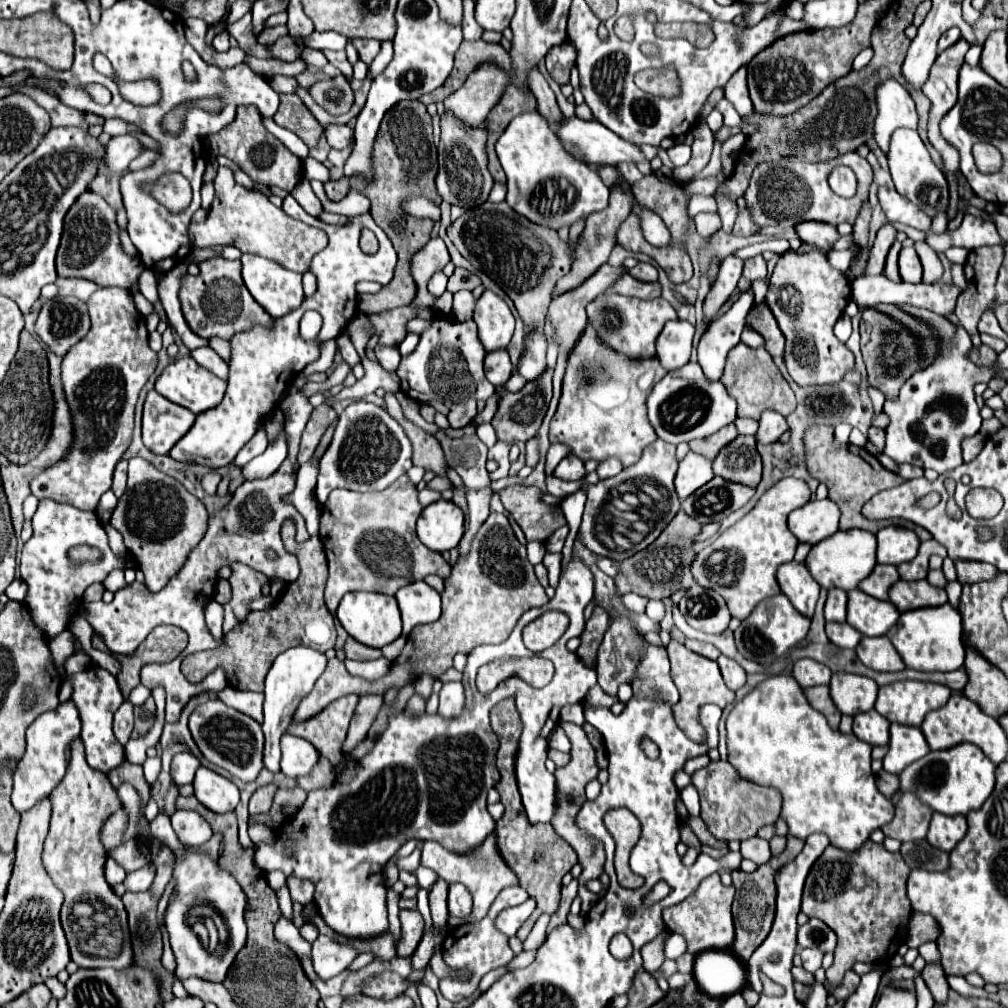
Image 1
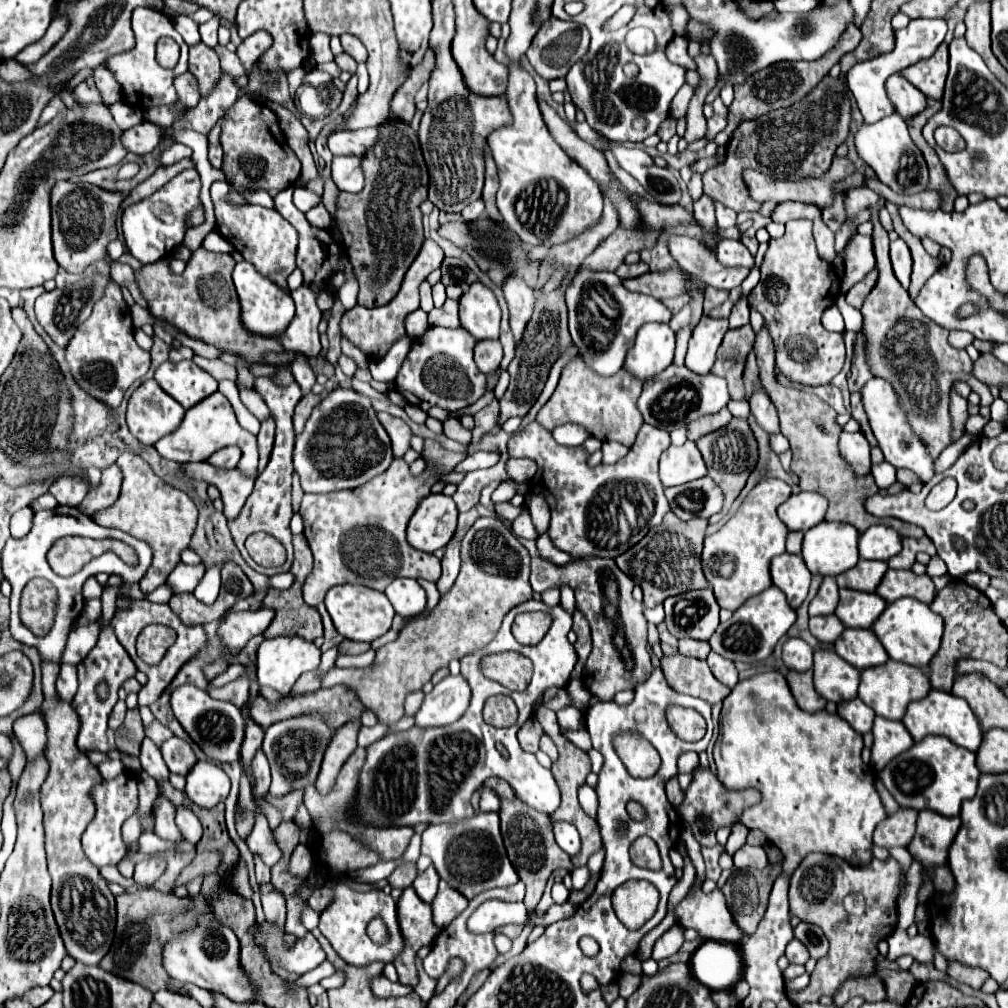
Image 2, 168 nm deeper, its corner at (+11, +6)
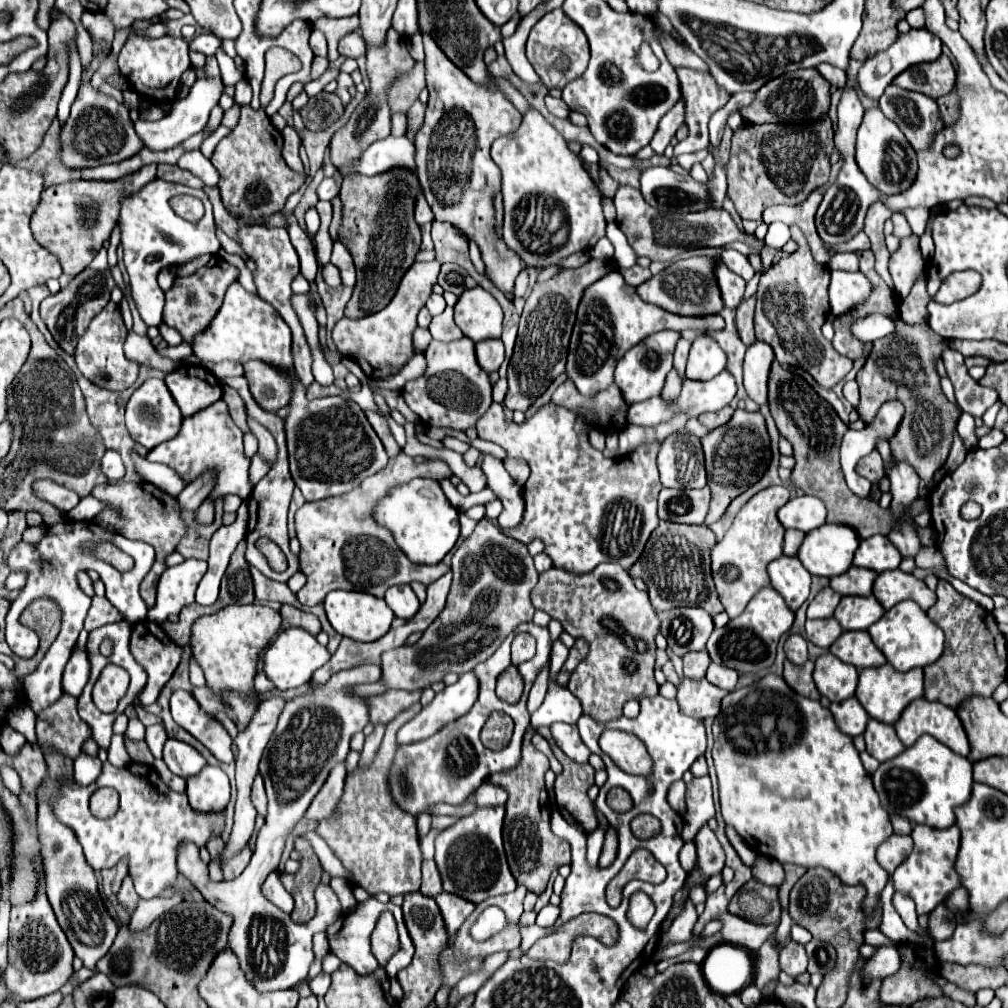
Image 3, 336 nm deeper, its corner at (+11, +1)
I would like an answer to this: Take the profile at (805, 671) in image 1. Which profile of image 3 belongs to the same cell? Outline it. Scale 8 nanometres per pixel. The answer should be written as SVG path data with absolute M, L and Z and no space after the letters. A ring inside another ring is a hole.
M789 635L785 641L785 655L791 663L795 665L803 665L809 659L807 653L807 641L801 635Z

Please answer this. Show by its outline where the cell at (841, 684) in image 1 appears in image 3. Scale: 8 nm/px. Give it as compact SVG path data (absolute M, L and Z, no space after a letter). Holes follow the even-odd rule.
M825 653L815 661L815 685L819 693L829 701L843 701L853 697L857 689L857 675L859 671L853 665L843 663L831 653Z

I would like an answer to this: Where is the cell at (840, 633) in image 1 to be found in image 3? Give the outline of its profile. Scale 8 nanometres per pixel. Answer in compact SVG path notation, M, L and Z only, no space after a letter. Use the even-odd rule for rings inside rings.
M829 617L829 619L807 621L805 633L807 633L807 641L815 643L817 647L829 647L831 643L835 643L835 639L839 639L843 629L833 617Z

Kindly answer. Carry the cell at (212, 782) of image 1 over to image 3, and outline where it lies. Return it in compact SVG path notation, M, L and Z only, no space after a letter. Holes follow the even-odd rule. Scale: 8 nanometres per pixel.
M205 765L197 775L187 779L187 797L195 811L223 811L229 803L229 779L225 771L213 765Z

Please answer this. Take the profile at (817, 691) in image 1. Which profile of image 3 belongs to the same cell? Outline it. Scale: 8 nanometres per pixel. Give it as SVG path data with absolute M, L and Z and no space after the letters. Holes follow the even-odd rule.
M785 661L783 679L787 681L787 685L795 693L799 693L803 697L809 697L809 699L815 699L815 701L821 699L817 687L813 683L813 661L807 661L803 667L797 667L791 661Z

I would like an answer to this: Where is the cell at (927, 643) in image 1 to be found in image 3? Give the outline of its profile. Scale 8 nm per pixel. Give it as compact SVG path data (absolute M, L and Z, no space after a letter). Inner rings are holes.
M913 601L897 603L889 611L885 611L885 615L877 623L873 623L867 631L873 639L873 643L883 651L887 661L897 671L909 671L909 669L915 669L915 667L931 665L943 653L943 643L945 643L943 629L939 629L927 617L927 613Z

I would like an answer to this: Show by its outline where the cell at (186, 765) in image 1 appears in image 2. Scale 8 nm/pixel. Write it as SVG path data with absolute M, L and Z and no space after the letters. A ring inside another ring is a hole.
M171 736L169 740L165 740L161 744L161 754L163 754L167 768L181 776L185 776L197 762L197 756L195 756L193 748L189 746L189 742L185 742L177 736Z

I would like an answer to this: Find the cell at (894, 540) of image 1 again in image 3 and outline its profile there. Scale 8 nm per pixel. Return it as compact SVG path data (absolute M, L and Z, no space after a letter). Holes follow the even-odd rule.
M873 535L869 539L863 539L853 559L853 565L867 567L877 573L897 569L899 563L901 563L901 555L885 535Z

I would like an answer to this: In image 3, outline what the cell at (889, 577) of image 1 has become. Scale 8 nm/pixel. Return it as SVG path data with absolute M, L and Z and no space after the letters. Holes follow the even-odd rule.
M851 567L847 573L831 579L831 587L841 595L871 595L877 573L863 567Z

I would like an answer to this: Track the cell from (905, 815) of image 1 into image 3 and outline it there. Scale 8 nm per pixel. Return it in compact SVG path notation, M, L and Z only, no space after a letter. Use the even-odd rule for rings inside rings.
M893 833L891 837L887 837L887 839L877 847L877 861L879 861L879 865L881 865L887 873L893 873L895 867L911 853L911 847L913 847L911 835Z

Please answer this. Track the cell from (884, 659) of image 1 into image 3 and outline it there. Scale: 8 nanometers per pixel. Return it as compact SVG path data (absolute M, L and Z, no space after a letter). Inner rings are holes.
M843 631L841 637L829 647L829 651L843 663L855 665L857 669L879 667L887 663L885 655L875 647L867 631Z

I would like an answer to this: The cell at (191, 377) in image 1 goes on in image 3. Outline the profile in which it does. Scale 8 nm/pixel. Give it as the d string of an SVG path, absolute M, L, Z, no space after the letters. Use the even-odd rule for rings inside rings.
M179 365L167 373L165 385L179 405L183 417L189 417L203 407L221 399L223 389L213 373L199 365Z

